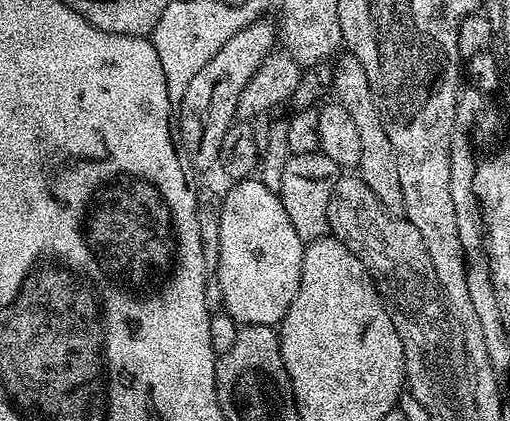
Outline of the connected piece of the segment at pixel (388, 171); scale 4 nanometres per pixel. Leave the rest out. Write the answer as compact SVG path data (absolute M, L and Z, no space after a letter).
M342 52L333 59L332 94L352 115L360 135L360 164L356 168L358 177L364 180L364 184L368 184L368 188L372 188L372 196L380 200L388 213L404 215L404 188L400 188L400 168L396 168L396 152L392 148L392 140L388 140L388 132L384 132L384 120L380 120L380 112L372 96L372 84L368 84L368 76L364 73L364 64L360 64L354 54Z

